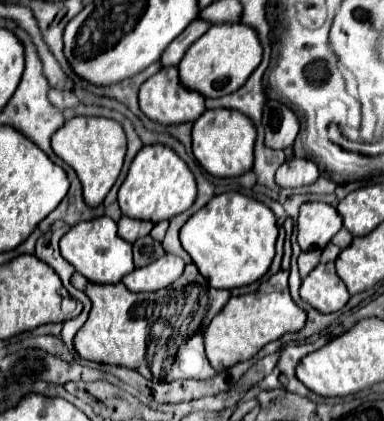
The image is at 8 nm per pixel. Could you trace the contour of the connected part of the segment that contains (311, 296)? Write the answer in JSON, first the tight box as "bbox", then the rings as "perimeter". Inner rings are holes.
{"bbox":[301,264,349,314],"perimeter":[[[319,264],[303,282],[301,282],[301,298],[311,304],[315,310],[329,314],[341,310],[347,300],[349,292],[343,280],[335,272],[335,264]]]}

